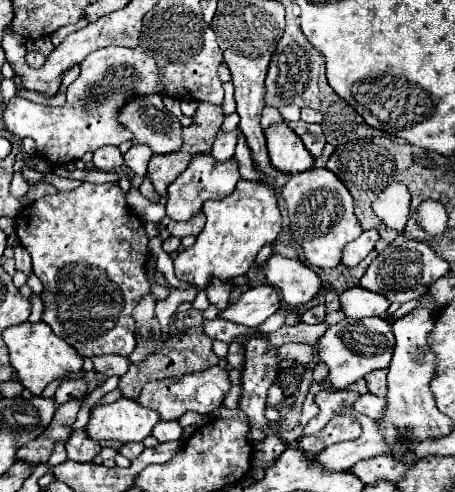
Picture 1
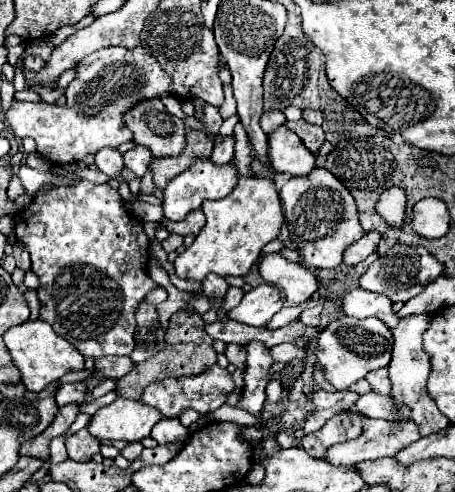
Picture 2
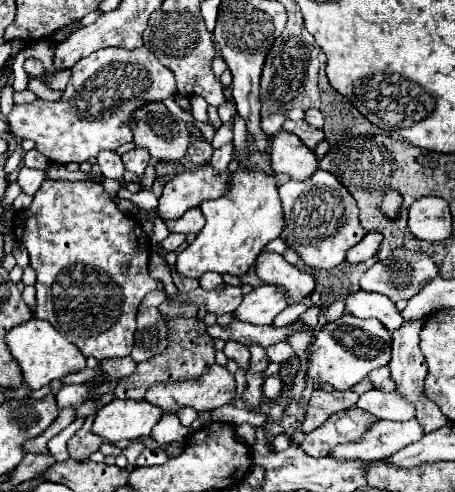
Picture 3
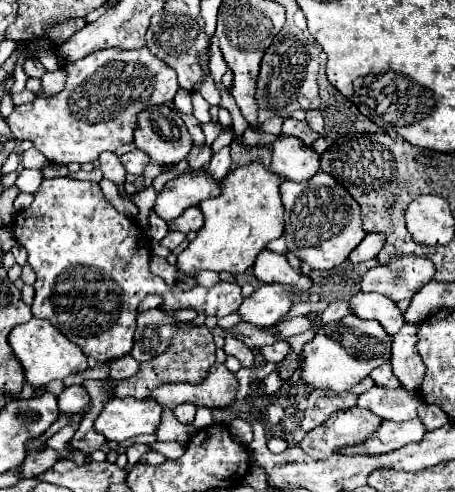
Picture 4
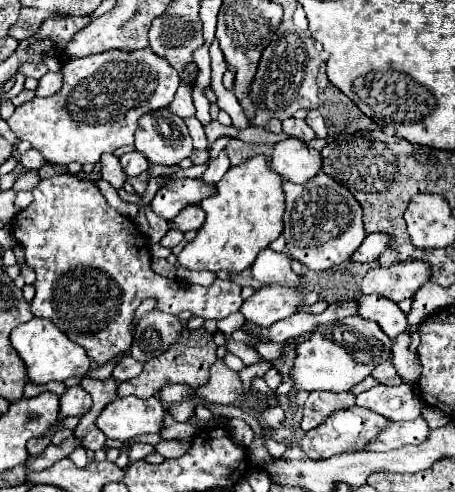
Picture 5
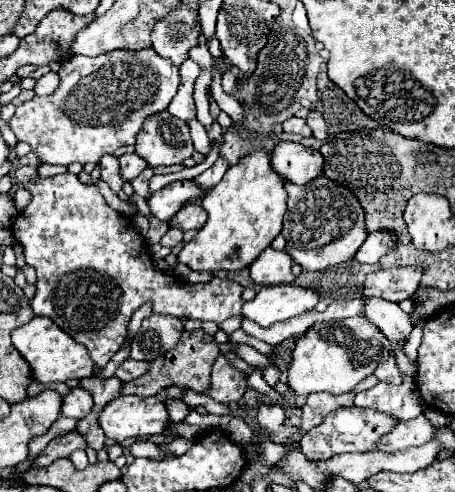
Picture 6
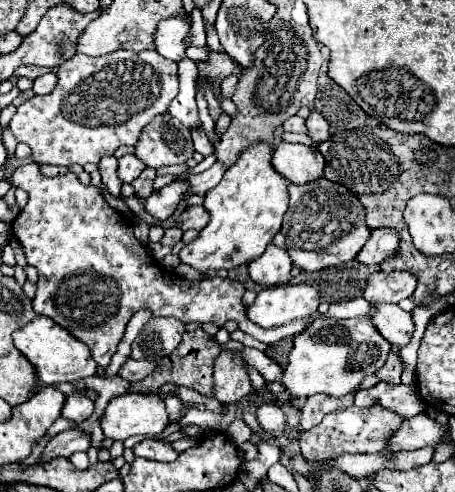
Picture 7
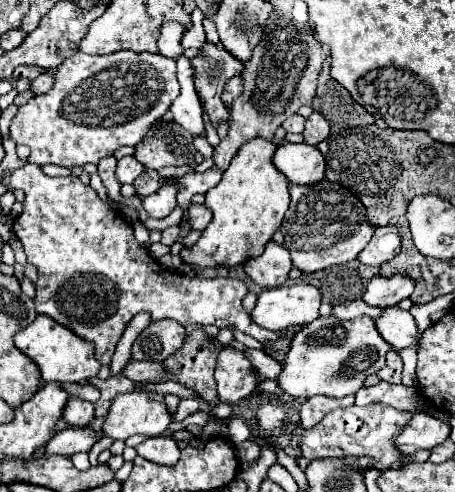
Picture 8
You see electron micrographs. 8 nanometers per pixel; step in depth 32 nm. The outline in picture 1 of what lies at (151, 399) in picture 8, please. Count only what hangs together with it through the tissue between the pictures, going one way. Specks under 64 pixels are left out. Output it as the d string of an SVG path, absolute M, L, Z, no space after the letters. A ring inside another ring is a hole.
M118 398L114 404L98 406L92 410L86 432L92 440L118 440L142 442L150 436L160 414L152 408L140 406L136 400Z

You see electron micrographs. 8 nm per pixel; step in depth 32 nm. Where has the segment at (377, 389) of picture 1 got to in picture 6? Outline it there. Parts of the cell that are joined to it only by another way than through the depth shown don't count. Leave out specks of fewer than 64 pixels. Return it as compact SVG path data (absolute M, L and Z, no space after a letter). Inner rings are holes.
M390 356L380 368L376 368L374 376L382 382L390 382L390 384L400 384L402 382L402 376L400 376L400 370L396 366L396 358Z

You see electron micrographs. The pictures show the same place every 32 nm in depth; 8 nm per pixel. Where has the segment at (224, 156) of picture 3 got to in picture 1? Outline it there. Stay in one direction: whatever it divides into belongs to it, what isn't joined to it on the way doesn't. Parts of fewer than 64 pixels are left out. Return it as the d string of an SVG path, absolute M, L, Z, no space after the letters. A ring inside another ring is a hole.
M220 132L218 134L218 140L212 146L214 160L218 160L218 162L230 160L234 156L234 146L236 146L236 132L230 132L230 134Z

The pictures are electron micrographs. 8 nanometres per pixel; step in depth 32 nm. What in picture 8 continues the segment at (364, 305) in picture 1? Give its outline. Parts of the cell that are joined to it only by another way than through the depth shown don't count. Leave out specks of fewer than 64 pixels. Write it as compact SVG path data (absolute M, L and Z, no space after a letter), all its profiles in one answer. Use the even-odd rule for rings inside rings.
M398 306L384 308L384 314L376 320L378 332L382 338L396 350L402 348L420 348L420 332L410 312L400 310Z

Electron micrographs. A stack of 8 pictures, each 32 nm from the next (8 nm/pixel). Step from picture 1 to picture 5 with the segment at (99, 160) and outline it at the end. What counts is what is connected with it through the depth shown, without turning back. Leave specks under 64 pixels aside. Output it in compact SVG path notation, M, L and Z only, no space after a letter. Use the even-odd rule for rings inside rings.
M104 154L104 156L100 158L100 168L102 168L102 170L100 170L100 172L102 172L102 178L104 178L106 182L110 182L114 190L120 190L120 186L126 182L126 176L124 176L124 172L122 172L122 168L120 168L118 158L116 158L114 154Z

